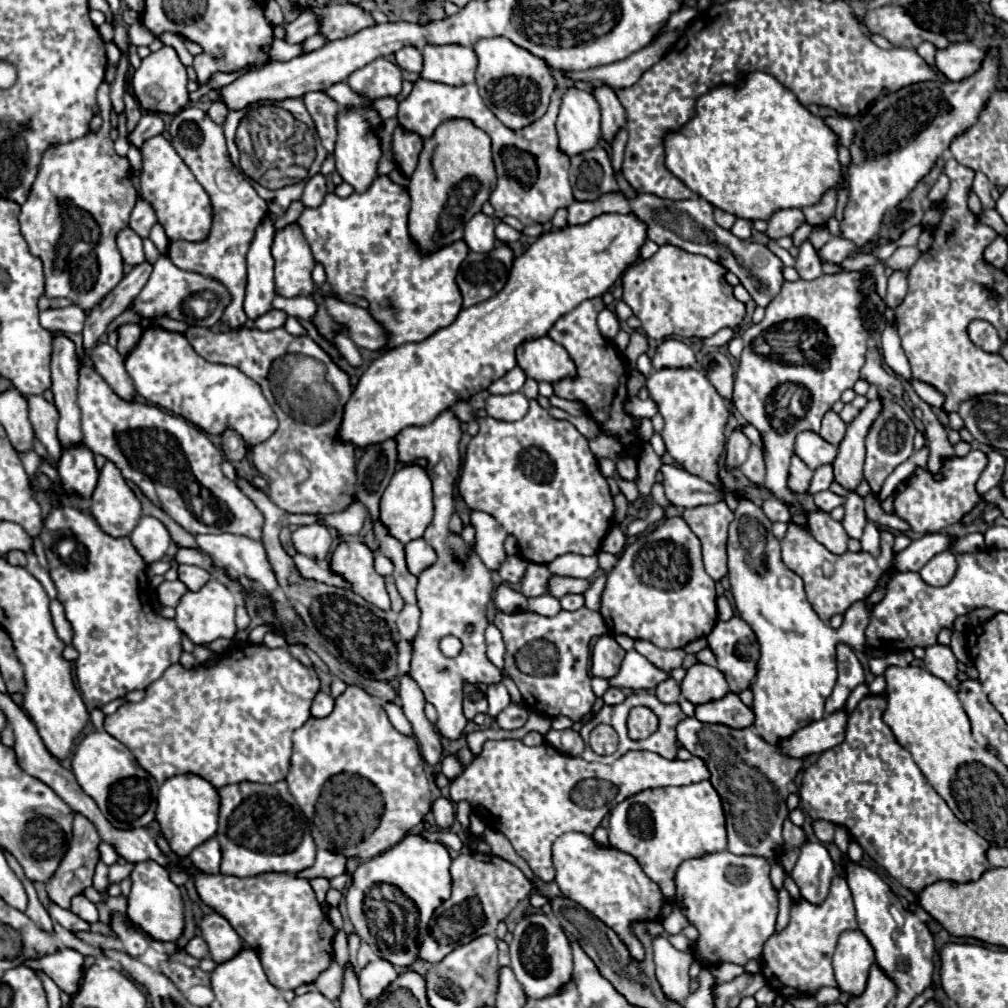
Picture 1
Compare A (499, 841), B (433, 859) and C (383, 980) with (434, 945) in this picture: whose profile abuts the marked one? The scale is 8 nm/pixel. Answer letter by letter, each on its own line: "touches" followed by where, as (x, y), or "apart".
A: touches (514, 865)
B: touches (437, 908)
C: apart

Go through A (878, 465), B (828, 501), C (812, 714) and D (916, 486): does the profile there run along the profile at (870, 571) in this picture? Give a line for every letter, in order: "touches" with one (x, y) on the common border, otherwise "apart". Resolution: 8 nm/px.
A: apart
B: apart
C: touches (803, 585)
D: apart

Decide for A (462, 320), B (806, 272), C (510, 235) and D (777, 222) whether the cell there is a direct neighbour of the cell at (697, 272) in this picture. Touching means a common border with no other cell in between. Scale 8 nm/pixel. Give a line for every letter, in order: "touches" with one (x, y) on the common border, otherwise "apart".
A: touches (629, 266)
B: apart
C: apart
D: apart

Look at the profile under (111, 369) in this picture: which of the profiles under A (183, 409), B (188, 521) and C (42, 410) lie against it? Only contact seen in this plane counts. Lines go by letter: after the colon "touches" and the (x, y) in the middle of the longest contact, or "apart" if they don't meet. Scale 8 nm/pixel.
A: touches (130, 377)
B: touches (111, 387)
C: apart

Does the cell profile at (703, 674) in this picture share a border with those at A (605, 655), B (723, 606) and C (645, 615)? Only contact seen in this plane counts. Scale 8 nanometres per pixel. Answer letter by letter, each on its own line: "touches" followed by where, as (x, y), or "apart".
A: apart
B: apart
C: apart

